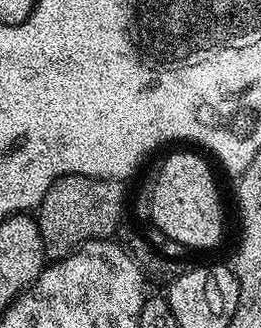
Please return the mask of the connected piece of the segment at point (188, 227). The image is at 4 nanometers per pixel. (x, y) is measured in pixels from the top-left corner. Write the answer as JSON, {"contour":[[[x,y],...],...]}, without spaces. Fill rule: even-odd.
{"contour":[[[186,149],[190,151],[174,151],[166,160],[162,163],[162,168],[158,171],[158,176],[154,179],[154,188],[150,191],[150,218],[149,222],[159,227],[168,235],[172,237],[173,241],[178,241],[180,245],[184,245],[187,249],[193,249],[194,247],[198,251],[202,251],[205,247],[214,247],[222,239],[222,199],[218,196],[218,183],[214,180],[214,171],[197,155],[199,152],[194,149]]]}

